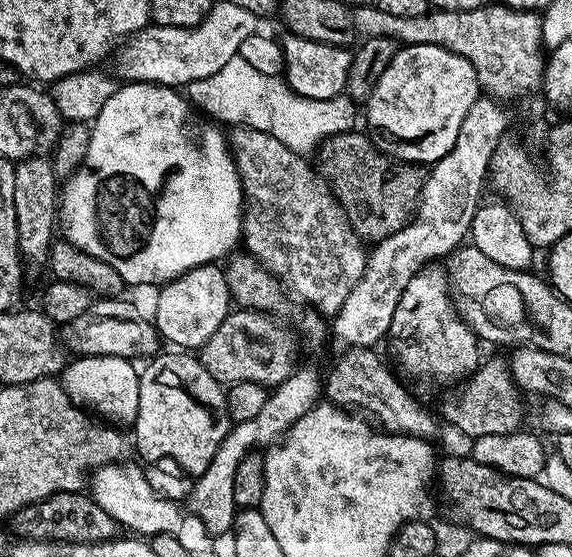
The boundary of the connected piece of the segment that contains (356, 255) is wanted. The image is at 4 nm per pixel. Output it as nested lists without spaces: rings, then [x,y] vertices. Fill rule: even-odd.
[[[249,128],[231,130],[234,131],[229,131],[228,141],[234,162],[238,165],[238,174],[242,177],[245,249],[266,266],[293,297],[295,294],[300,301],[307,302],[307,307],[323,316],[338,314],[352,288],[356,288],[364,276],[368,253],[362,239],[352,228],[346,210],[339,204],[330,183],[320,177],[319,171],[313,165],[310,167],[303,155],[280,144],[276,136]]]

